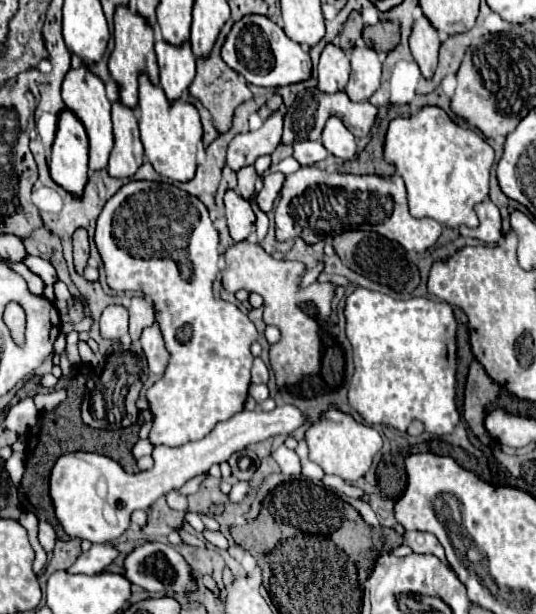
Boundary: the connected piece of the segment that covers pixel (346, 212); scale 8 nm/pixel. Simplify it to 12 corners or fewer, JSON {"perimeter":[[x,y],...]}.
{"perimeter":[[285,176],[277,242],[371,230],[419,254],[443,232],[389,178]]}

